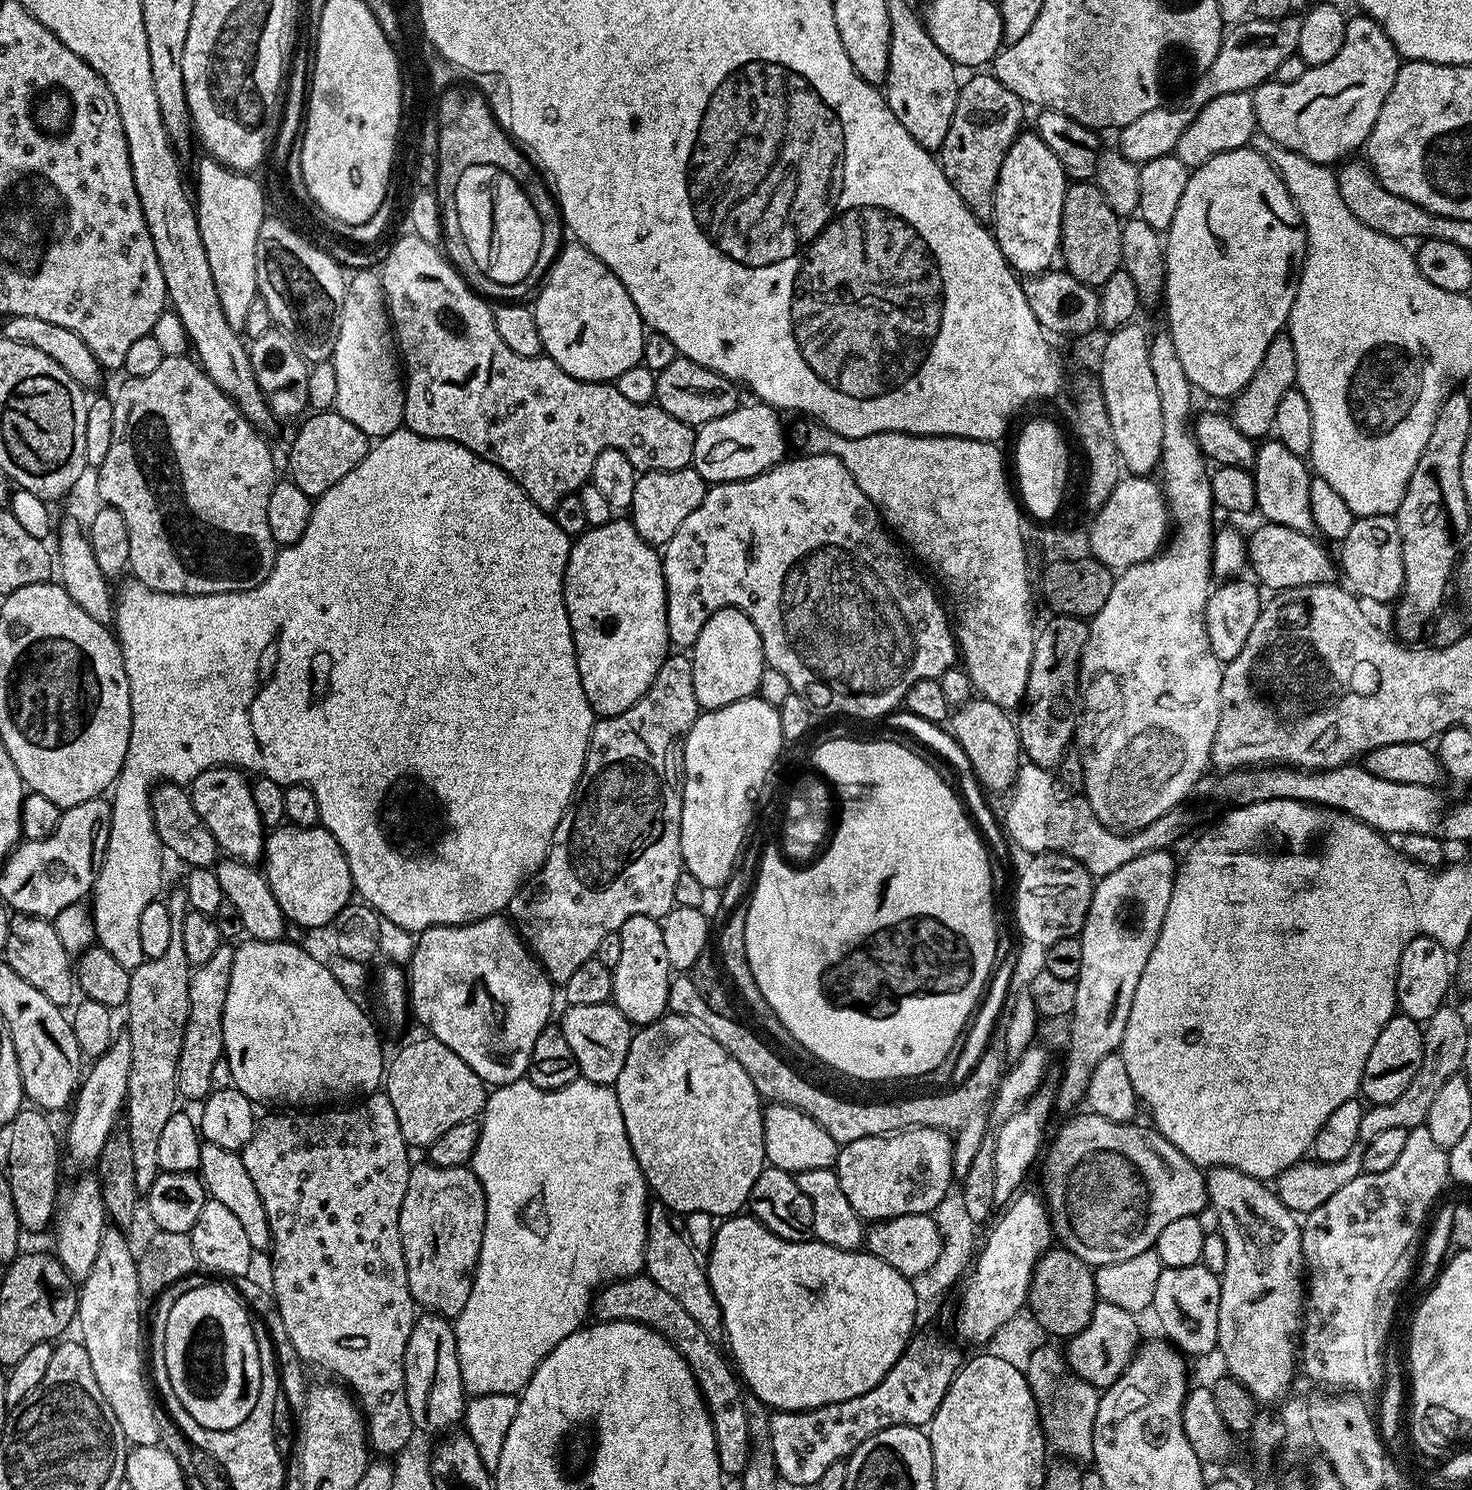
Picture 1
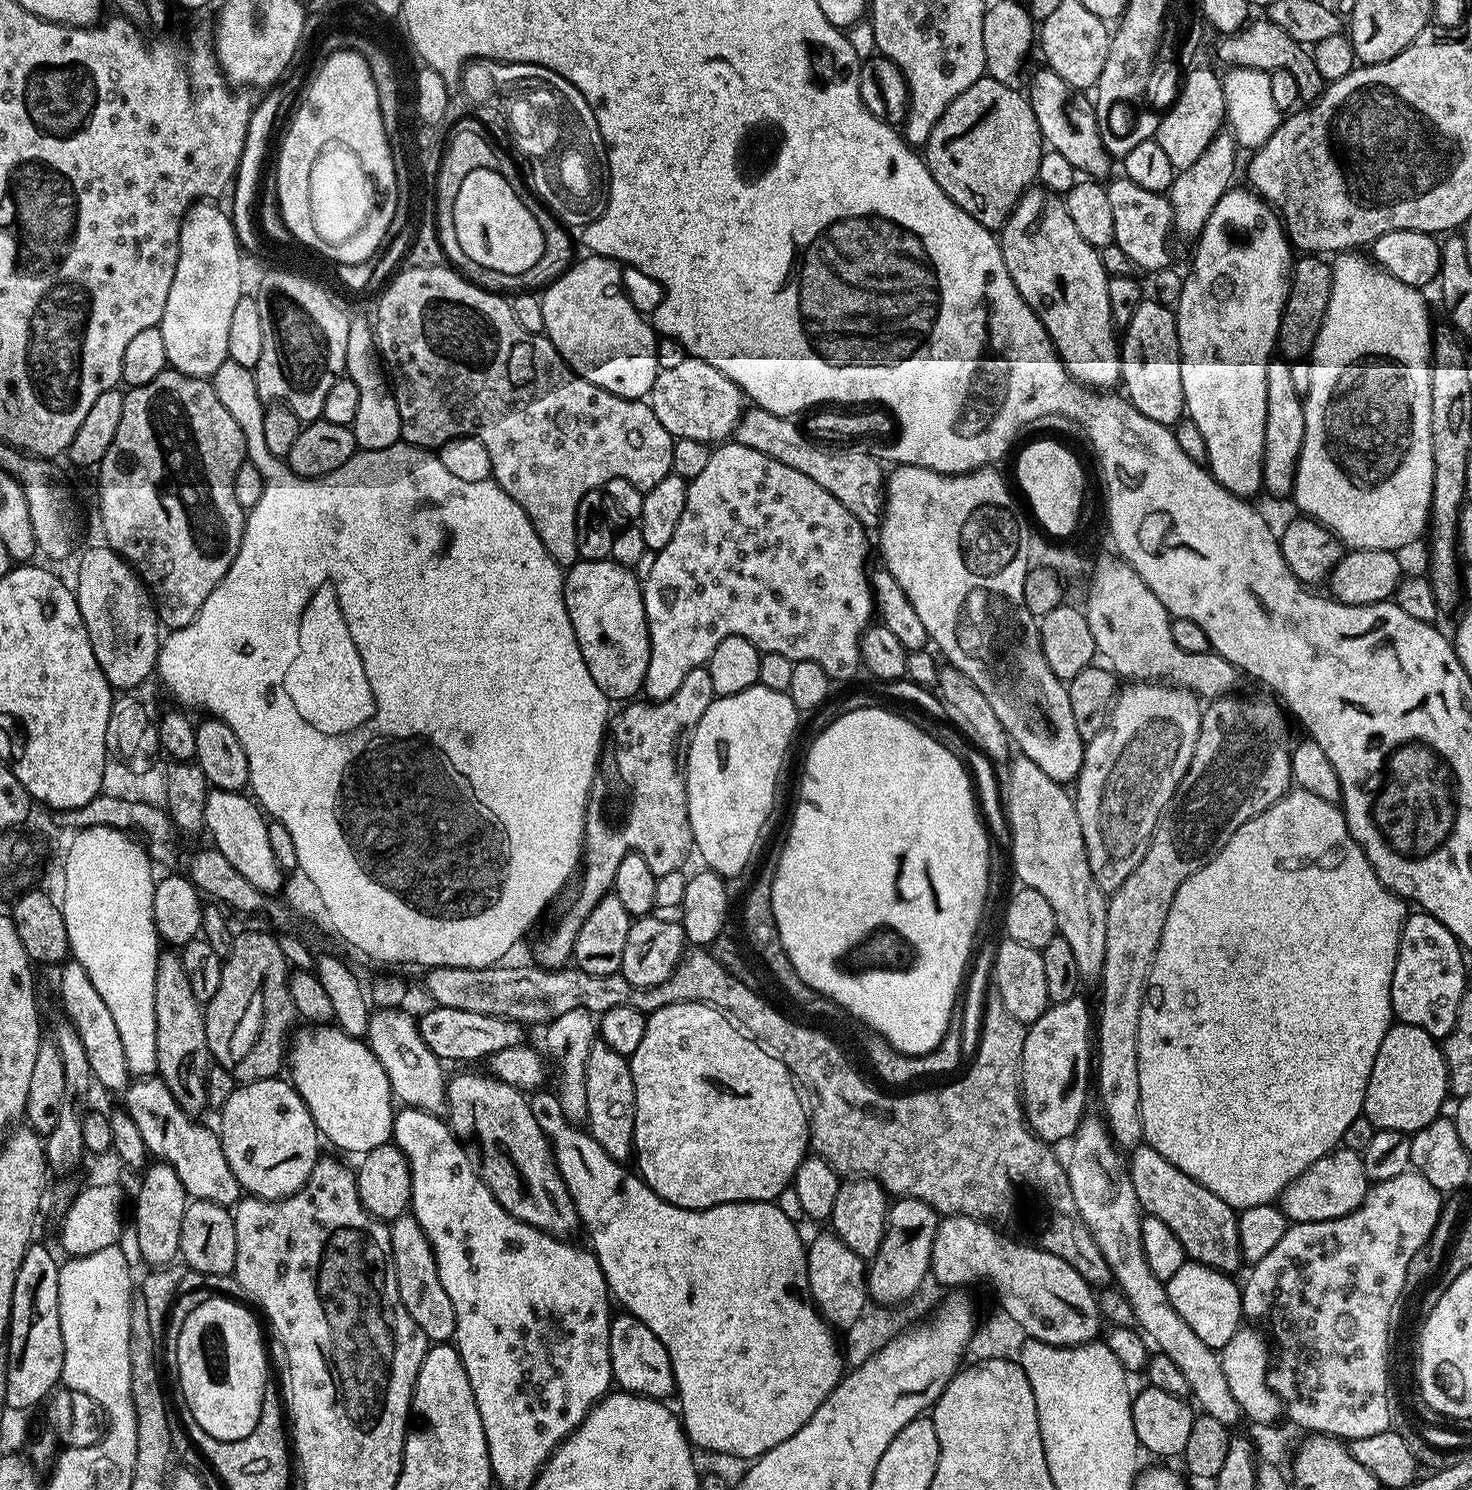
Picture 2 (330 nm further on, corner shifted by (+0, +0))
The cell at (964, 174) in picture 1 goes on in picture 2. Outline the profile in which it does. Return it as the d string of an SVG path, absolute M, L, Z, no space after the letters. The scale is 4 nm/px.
M985 75L950 102L922 148L924 162L946 198L993 230L1003 229L1022 194L1037 183L1038 162L1046 151L1028 97L1016 90Z

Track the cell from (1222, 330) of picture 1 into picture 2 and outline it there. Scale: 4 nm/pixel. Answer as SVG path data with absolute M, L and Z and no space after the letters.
M1239 186L1229 188L1226 194L1222 194L1218 206L1214 206L1206 226L1200 231L1195 241L1196 253L1192 256L1192 269L1189 270L1188 277L1185 278L1184 285L1180 288L1180 305L1175 305L1174 311L1180 339L1178 359L1182 370L1186 416L1194 422L1194 426L1198 428L1206 444L1208 455L1206 467L1212 473L1213 478L1226 490L1230 490L1235 496L1252 498L1256 491L1258 493L1261 491L1264 482L1262 462L1264 461L1264 439L1266 438L1266 366L1269 360L1273 359L1274 349L1280 339L1280 319L1284 313L1284 304L1288 300L1290 273L1294 267L1294 249L1281 217L1273 211L1268 201L1257 195L1255 191L1244 188L1239 188Z

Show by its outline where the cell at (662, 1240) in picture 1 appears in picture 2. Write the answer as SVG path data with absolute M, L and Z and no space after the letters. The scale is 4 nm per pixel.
M602 1042L590 1046L590 1058L586 1058L586 1130L610 1154L621 1162L633 1159L634 1122L636 1121L636 1095L629 1057L610 1050Z

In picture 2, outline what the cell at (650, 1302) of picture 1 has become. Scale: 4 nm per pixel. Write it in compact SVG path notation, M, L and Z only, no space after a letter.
M460 1072L447 1081L447 1123L462 1142L471 1138L472 1128L476 1131L480 1176L511 1216L551 1236L571 1237L571 1232L581 1227L580 1216L556 1165L553 1145L530 1110L529 1097L484 1072Z

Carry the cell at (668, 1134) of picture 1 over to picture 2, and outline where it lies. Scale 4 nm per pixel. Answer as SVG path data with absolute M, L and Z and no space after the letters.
M685 1002L666 1006L662 1010L651 1013L646 1019L646 1034L642 1034L642 1043L638 1046L638 1050L634 1050L630 1063L636 1095L636 1121L632 1143L634 1164L638 1169L640 1179L650 1186L650 1190L654 1190L654 1194L658 1194L658 1198L679 1208L703 1210L704 1208L716 1208L719 1204L741 1204L747 1200L772 1202L779 1197L780 1191L791 1185L798 1166L810 1148L808 1116L804 1113L804 1107L800 1101L800 1090L796 1087L796 1082L792 1079L787 1066L773 1052L769 1052L763 1044L741 1031L720 1009L713 1008L710 1004Z

